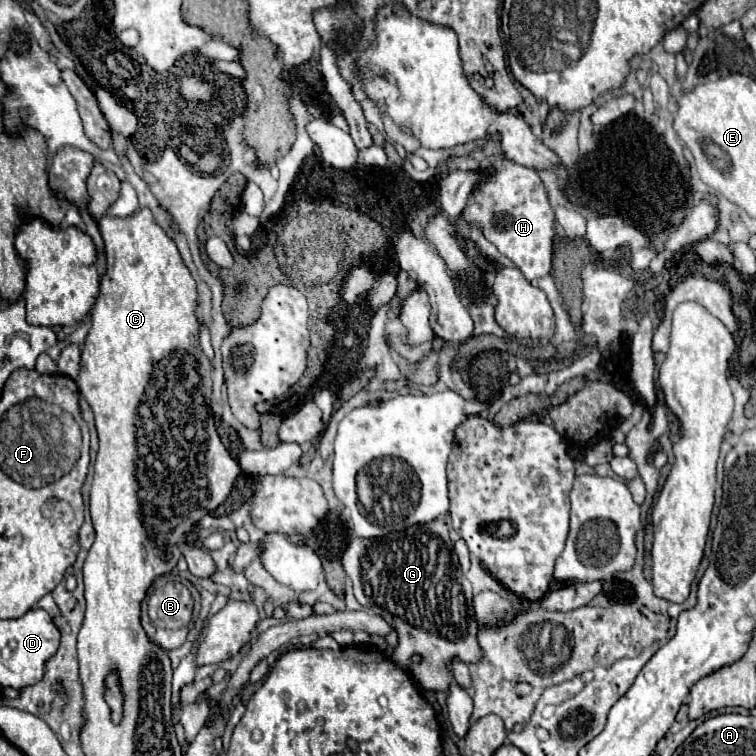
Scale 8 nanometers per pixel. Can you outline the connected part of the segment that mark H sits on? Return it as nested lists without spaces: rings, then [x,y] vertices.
[[[499,138],[485,140],[467,156],[451,156],[439,164],[439,176],[449,176],[455,170],[479,172],[481,184],[471,194],[471,202],[463,210],[463,220],[467,224],[479,226],[483,236],[497,246],[497,250],[507,256],[527,280],[547,276],[551,272],[553,260],[553,240],[555,240],[555,210],[549,202],[547,188],[535,170],[515,164],[503,156]]]

